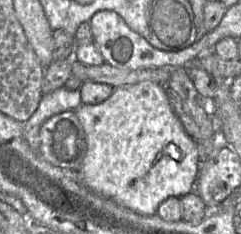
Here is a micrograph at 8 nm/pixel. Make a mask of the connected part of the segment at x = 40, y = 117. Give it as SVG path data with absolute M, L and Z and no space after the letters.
M63 86L42 95L35 112L23 123L24 136L30 146L38 152L39 129L47 119L67 110L76 110L81 104L80 89L69 90Z

